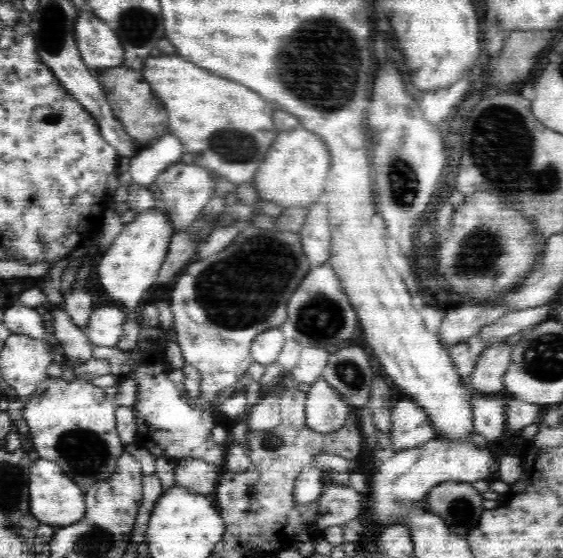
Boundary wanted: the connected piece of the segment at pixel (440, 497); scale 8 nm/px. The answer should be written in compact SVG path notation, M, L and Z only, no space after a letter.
M466 481L440 483L432 487L427 496L427 503L434 515L442 517L448 526L455 527L464 540L472 529L479 527L483 500L481 493Z

